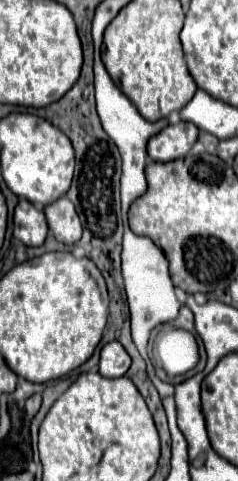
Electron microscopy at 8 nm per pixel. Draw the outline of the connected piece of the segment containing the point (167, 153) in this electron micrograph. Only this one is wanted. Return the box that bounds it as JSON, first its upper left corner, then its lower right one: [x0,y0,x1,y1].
[148,121,198,163]

